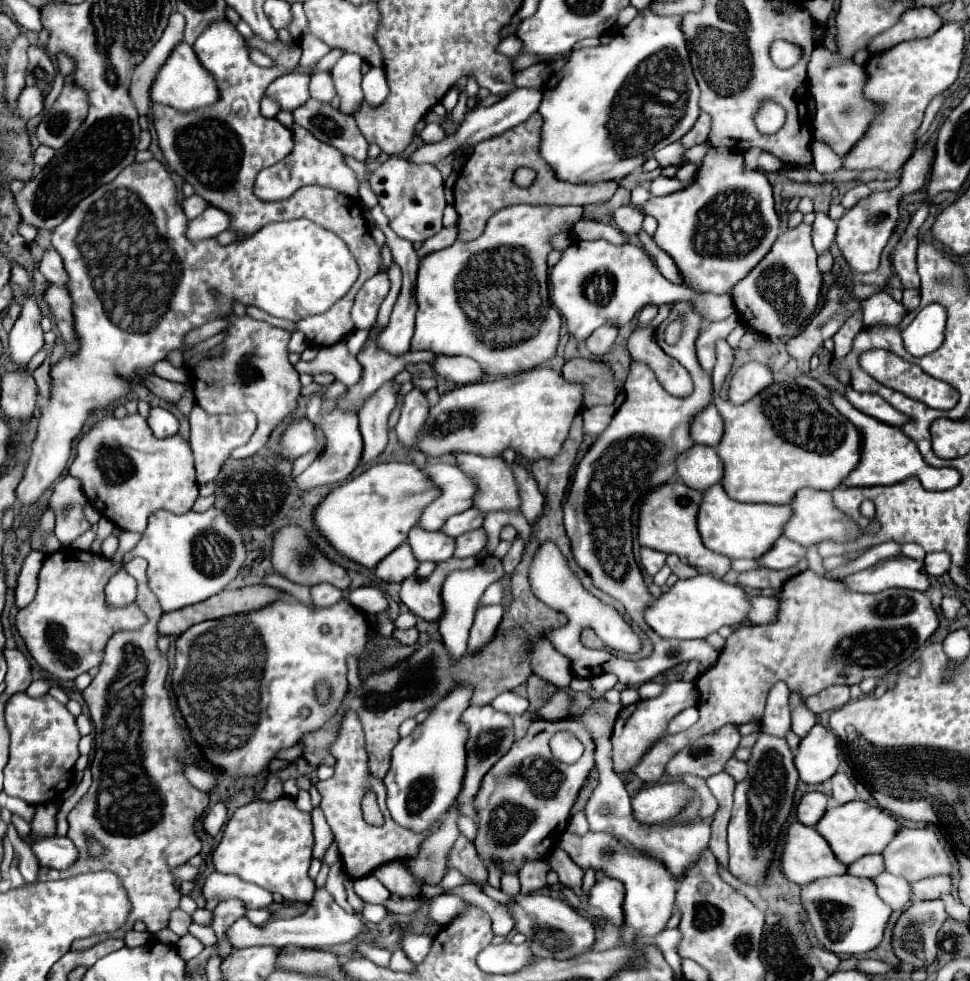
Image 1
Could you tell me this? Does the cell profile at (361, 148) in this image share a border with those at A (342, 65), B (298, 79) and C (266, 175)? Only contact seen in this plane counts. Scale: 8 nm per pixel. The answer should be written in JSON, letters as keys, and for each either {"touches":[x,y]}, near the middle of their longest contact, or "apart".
{"A":{"touches":[345,113]},"B":{"touches":[301,105]},"C":{"touches":[319,139]}}

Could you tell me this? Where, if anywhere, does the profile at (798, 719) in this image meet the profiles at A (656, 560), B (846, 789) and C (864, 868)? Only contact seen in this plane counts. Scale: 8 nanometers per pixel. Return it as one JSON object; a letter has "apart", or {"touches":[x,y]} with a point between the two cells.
{"A":"apart","B":"apart","C":"apart"}

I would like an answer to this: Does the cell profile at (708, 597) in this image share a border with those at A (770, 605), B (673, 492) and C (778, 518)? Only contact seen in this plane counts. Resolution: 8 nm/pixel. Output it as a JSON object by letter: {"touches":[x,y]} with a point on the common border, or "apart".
{"A":{"touches":[750,610]},"B":{"touches":[710,574]},"C":"apart"}

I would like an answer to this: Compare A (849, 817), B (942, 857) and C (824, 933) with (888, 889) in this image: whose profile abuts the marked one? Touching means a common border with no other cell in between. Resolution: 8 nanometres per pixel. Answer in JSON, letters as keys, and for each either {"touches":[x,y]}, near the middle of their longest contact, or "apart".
{"A":"apart","B":{"touches":[898,876]},"C":{"touches":[881,897]}}

